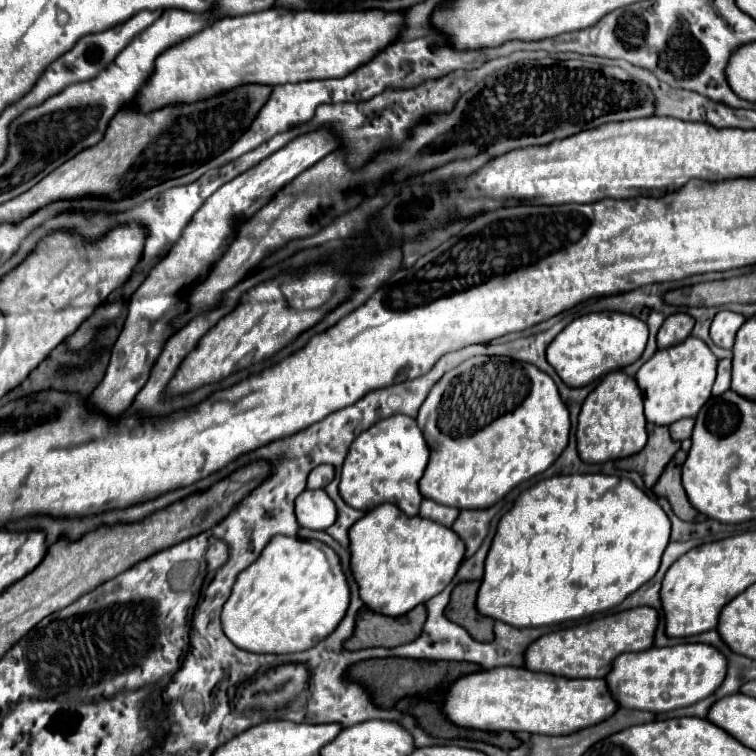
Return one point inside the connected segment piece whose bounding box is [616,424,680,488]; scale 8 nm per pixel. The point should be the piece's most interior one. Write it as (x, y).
(649, 463)

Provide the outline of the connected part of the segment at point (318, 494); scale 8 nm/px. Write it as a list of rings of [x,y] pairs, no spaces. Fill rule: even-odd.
[[[304,490],[296,498],[298,524],[310,530],[326,530],[336,520],[336,506],[324,490]]]

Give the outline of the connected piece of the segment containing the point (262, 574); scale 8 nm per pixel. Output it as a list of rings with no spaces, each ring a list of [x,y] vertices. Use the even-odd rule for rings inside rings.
[[[276,536],[276,538],[272,538],[272,542],[268,542],[268,546],[262,550],[262,554],[256,558],[256,562],[252,562],[242,574],[238,574],[238,578],[236,578],[236,582],[232,586],[232,594],[226,600],[220,618],[222,618],[224,634],[238,648],[248,650],[248,652],[260,652],[260,654],[288,654],[288,652],[308,650],[308,648],[312,648],[316,644],[316,640],[324,640],[340,624],[340,620],[344,618],[348,602],[350,602],[350,590],[348,590],[348,584],[346,584],[346,576],[344,576],[344,572],[340,568],[340,558],[334,554],[334,550],[330,546],[326,546],[324,542],[318,542],[318,540],[302,540],[302,538],[290,538],[290,536]]]

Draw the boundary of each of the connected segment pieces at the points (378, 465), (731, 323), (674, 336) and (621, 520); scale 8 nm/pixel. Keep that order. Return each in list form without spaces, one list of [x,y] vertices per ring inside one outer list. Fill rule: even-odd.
[[[392,414],[364,430],[350,446],[350,452],[342,466],[340,496],[342,500],[358,510],[372,510],[378,504],[396,504],[404,514],[416,516],[422,494],[418,480],[422,478],[428,464],[428,446],[416,420],[406,414]]]
[[[720,310],[714,320],[712,320],[712,328],[710,328],[710,338],[716,346],[720,348],[732,348],[734,346],[734,336],[738,332],[738,328],[744,324],[744,316],[732,310]]]
[[[672,314],[664,320],[660,332],[658,332],[658,348],[670,348],[672,344],[680,344],[690,336],[694,328],[694,318],[690,314]]]
[[[572,474],[540,480],[524,490],[514,506],[500,518],[496,536],[484,560],[476,608],[480,614],[516,628],[552,626],[566,620],[588,618],[618,606],[628,594],[648,582],[660,566],[660,554],[664,554],[668,540],[668,516],[628,478]]]

